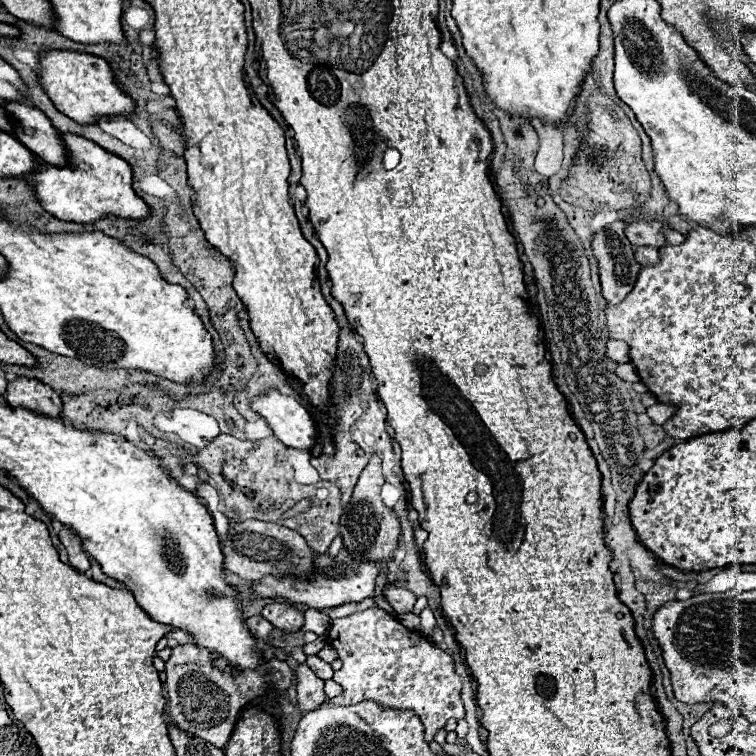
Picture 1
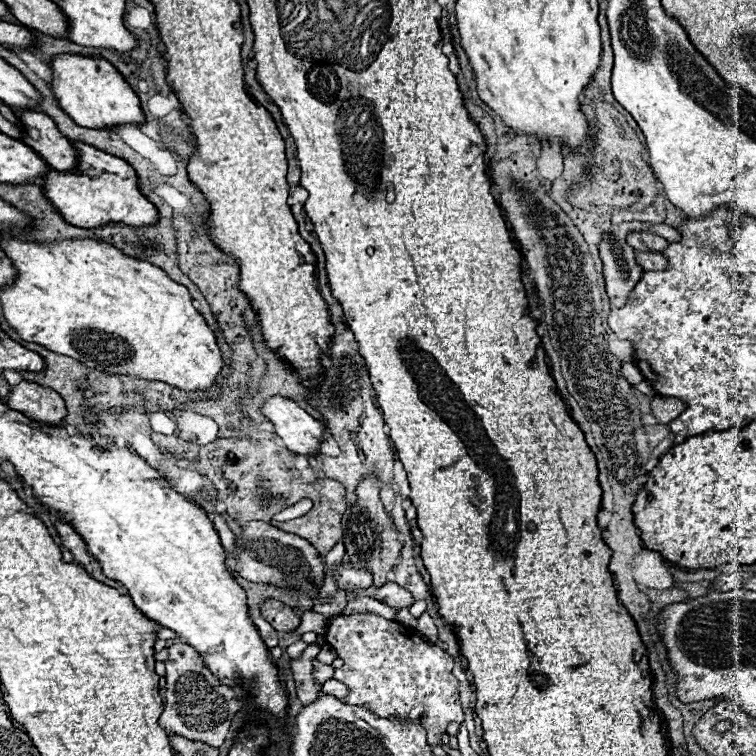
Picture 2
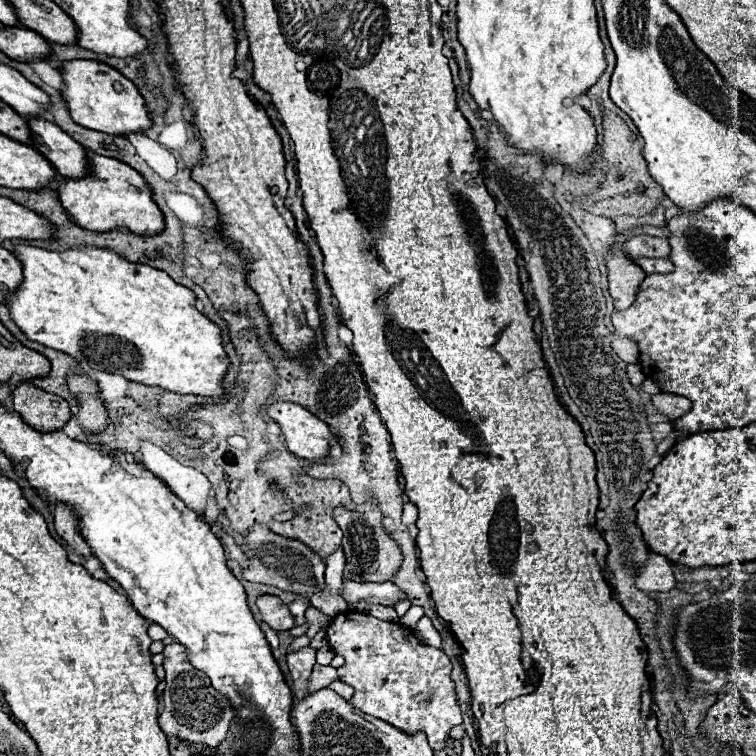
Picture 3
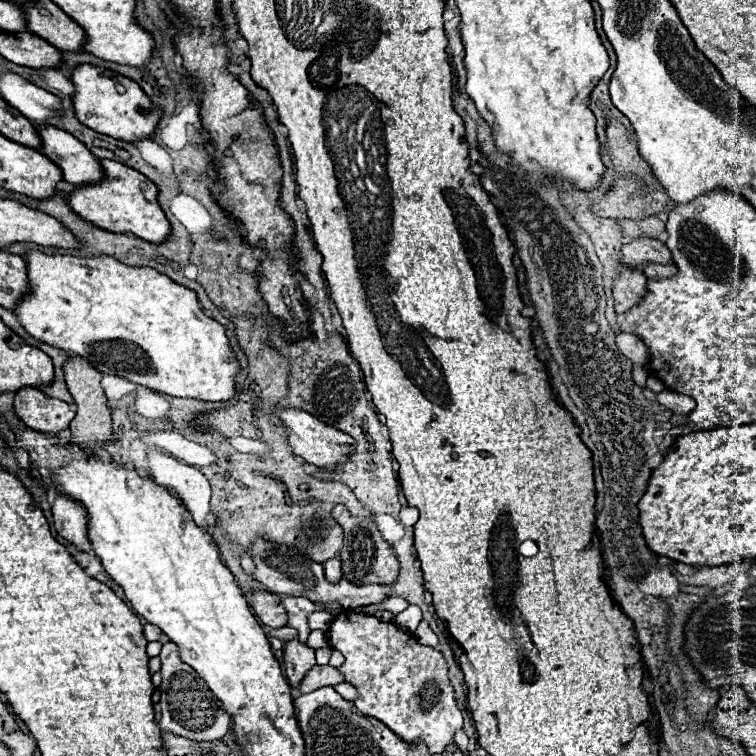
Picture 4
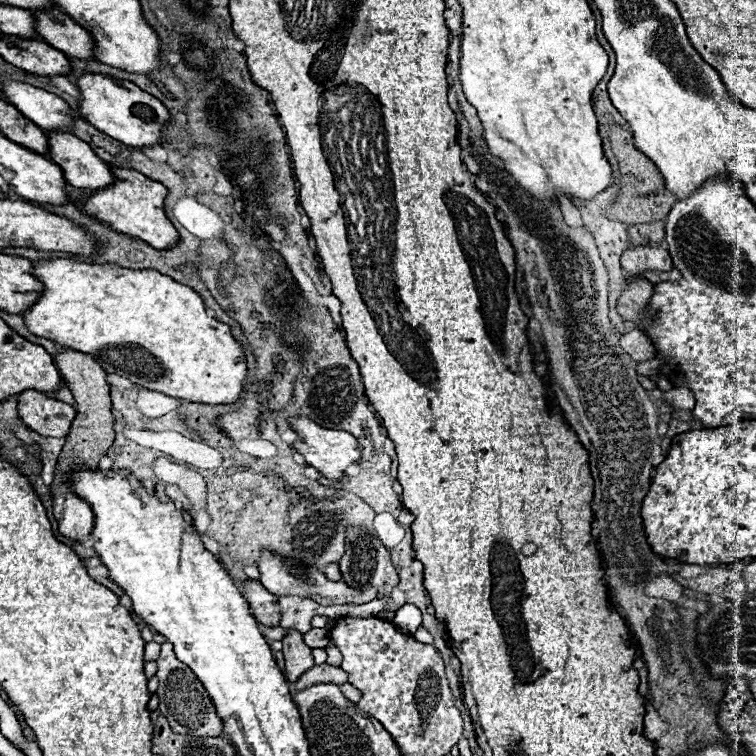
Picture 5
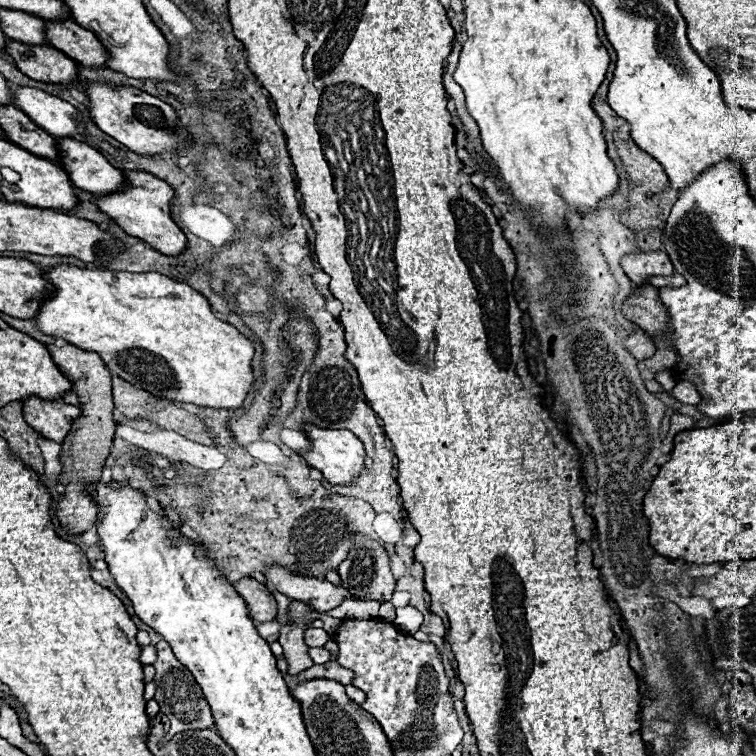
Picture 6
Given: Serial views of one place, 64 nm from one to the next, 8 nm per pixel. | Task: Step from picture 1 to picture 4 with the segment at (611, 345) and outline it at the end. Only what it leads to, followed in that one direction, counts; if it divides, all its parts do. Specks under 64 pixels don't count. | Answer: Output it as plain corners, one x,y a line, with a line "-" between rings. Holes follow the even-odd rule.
618,334
618,350
634,364
644,365
648,359
648,349
636,334

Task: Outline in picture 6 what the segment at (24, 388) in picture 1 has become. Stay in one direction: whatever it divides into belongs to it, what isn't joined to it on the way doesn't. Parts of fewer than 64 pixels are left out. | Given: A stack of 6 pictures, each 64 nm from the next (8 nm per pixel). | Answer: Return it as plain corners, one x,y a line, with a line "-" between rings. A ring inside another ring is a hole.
30,396
24,402
26,422
44,438
54,442
62,442
68,436
70,426
78,416
82,416
82,410
72,404
50,402
36,396

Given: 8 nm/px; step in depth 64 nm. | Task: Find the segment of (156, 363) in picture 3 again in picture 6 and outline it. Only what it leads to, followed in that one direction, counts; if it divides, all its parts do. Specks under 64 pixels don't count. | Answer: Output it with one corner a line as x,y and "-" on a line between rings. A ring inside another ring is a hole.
58,266
50,274
46,272
46,276
48,282
56,288
56,296
48,298
34,318
38,328
44,334
62,338
82,350
98,352
108,370
132,386
164,400
224,410
240,408
246,394
252,390
254,342
228,322
216,318
208,300
188,284
174,282
158,272
132,274
110,270
82,270
76,266

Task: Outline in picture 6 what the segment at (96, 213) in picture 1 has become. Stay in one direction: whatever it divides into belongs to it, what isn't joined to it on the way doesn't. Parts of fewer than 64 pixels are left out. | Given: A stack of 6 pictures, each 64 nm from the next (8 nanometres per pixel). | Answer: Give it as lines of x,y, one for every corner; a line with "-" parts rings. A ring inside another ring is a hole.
126,170
124,174
128,178
128,186
124,190
120,190
120,192
100,196
98,198
100,210
106,212
112,220
116,220
116,224
124,232
148,242
158,252
164,252
168,256
176,256
176,254
184,252
186,236
170,216
170,202
174,198
172,186
166,184
164,180
160,180
158,176
148,176
148,172

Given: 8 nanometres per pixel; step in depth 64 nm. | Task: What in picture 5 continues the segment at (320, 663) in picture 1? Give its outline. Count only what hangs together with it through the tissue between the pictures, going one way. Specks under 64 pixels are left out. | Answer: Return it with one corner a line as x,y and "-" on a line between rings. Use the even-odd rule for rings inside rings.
330,664
314,665
306,670
294,684
298,690
304,690
308,686
318,683
332,683
342,685
348,682
348,674
340,666
330,666

